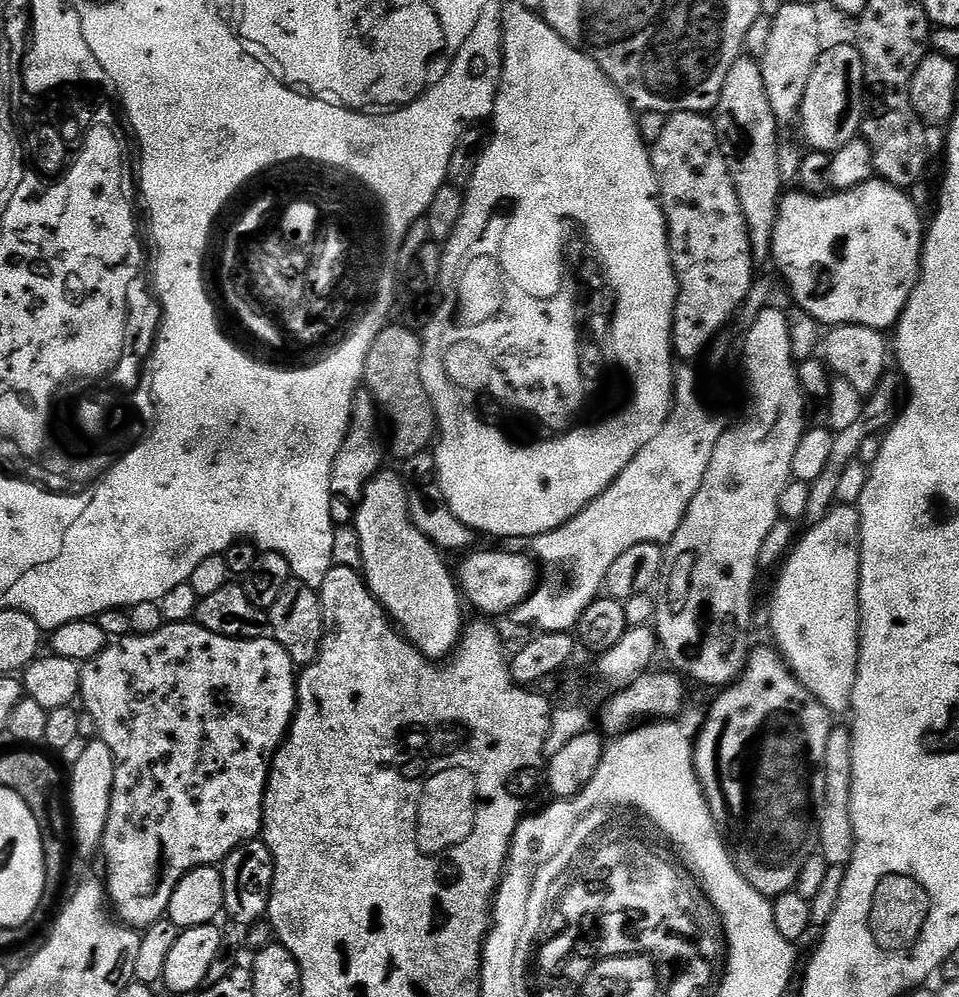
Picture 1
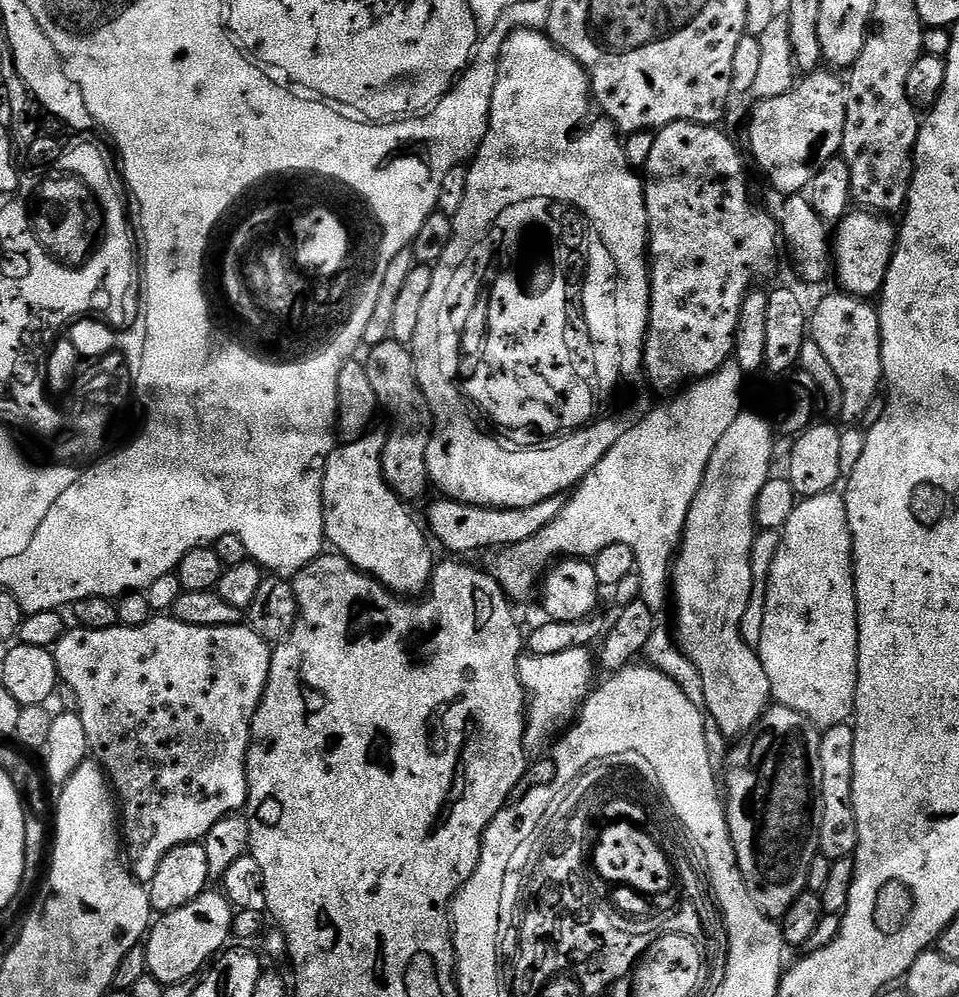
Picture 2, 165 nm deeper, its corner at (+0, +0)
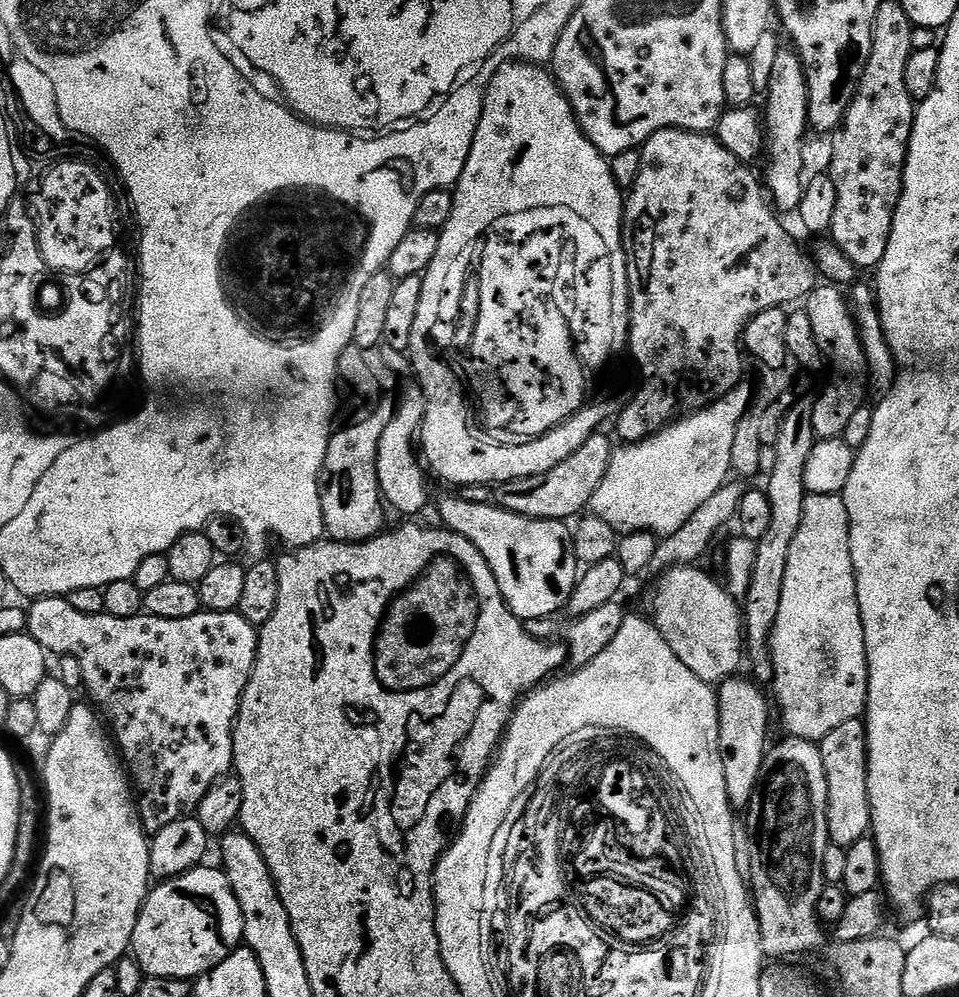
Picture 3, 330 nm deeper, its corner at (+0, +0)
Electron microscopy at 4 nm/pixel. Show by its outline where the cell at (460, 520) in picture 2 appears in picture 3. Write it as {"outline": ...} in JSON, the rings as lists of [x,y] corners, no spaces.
{"outline":[[[604,434],[591,436],[588,443],[583,444],[570,458],[566,458],[566,462],[558,462],[554,470],[546,470],[530,478],[509,480],[507,484],[499,485],[494,492],[495,503],[526,518],[571,521],[591,505],[594,490],[598,490],[598,486],[602,486],[602,478],[606,478],[613,451],[614,444]]]}

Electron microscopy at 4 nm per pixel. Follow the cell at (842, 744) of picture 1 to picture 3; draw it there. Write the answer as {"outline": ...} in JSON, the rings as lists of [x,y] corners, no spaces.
{"outline":[[[863,719],[842,722],[842,726],[830,730],[818,744],[822,754],[822,766],[826,770],[826,822],[831,843],[847,850],[864,836],[872,826],[870,794],[868,793],[868,729]]]}

